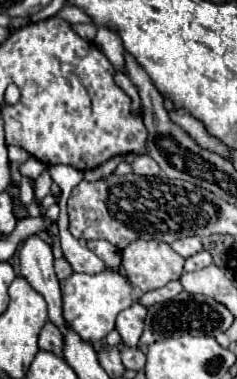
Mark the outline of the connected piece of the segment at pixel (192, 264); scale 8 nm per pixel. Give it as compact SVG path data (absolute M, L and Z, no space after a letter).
M201 250L199 254L195 254L195 256L191 256L191 258L187 258L187 260L185 260L185 272L195 272L195 270L201 270L201 268L209 266L211 262L213 262L211 254L209 254L207 250Z

